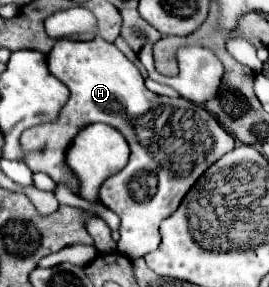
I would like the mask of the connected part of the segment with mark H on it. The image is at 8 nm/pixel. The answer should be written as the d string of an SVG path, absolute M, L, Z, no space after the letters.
M95 38L91 42L57 40L55 48L47 54L47 64L49 64L51 74L55 78L59 78L63 84L67 84L67 88L71 90L71 98L63 106L63 110L55 122L41 124L41 126L35 126L35 128L29 128L27 132L23 132L23 136L21 136L21 144L23 144L23 152L25 152L23 162L33 172L47 173L56 184L59 182L67 184L71 191L78 195L79 181L63 160L67 146L77 136L77 132L87 124L105 122L105 124L117 128L125 136L125 140L131 148L131 158L119 174L113 174L103 182L99 200L103 206L107 206L121 218L121 228L119 228L121 240L117 242L117 250L121 254L125 254L127 258L141 258L161 244L161 236L159 236L161 220L171 216L179 208L185 192L219 156L231 152L231 148L235 146L235 140L231 134L227 134L223 128L219 128L217 120L203 106L193 104L185 98L159 96L159 94L153 94L151 90L147 90L145 80L143 80L141 72L137 70L137 66L131 60L127 60L125 54L119 52L115 44L109 44L103 38Z

